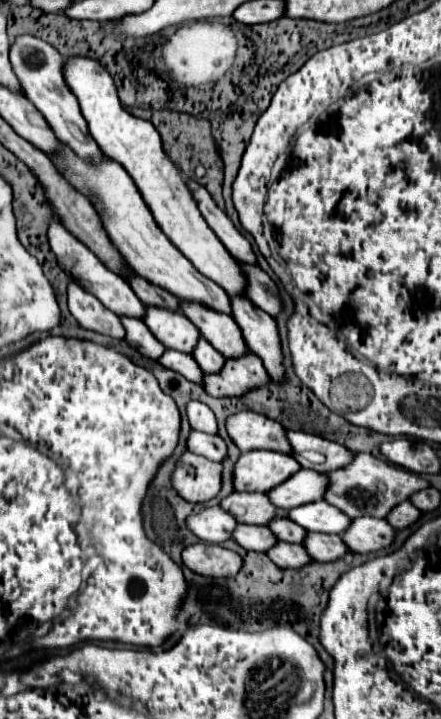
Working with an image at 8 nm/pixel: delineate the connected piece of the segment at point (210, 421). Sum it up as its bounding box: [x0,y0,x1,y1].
[187,400,217,434]

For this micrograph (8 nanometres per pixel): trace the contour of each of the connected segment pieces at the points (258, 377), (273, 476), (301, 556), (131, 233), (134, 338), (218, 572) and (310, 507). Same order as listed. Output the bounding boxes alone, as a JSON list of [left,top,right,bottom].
[[203,352,267,396],[233,450,299,492],[265,542,311,568],[51,140,231,314],[119,316,163,360],[183,542,241,576],[287,500,351,534]]

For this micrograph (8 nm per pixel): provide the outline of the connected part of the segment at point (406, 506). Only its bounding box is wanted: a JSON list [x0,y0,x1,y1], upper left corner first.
[387,502,419,528]

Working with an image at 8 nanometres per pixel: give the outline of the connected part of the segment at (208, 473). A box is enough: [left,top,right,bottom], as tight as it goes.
[171,450,221,502]

